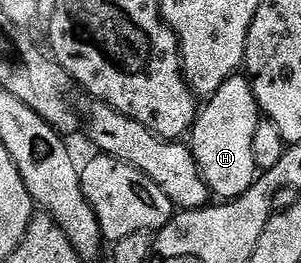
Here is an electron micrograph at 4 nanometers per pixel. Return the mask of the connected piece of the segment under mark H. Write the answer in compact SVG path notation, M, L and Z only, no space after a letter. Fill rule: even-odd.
M237 72L203 103L197 113L189 145L195 162L209 191L223 201L232 201L248 191L258 177L254 164L254 133L262 121L260 105L252 84L243 73ZM191 139L191 140L190 140Z

